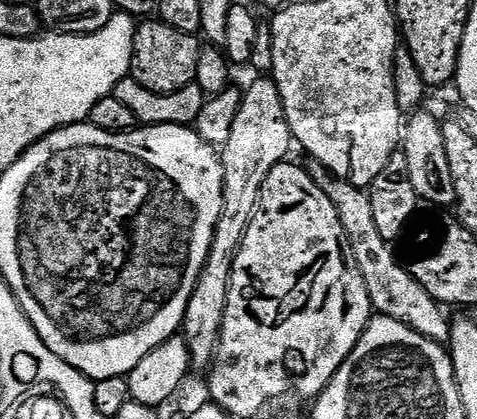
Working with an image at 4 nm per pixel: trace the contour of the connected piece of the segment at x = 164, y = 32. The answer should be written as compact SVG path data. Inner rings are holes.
M146 18L134 29L130 76L158 95L172 94L196 81L196 65L200 62L203 41L195 33L176 30L160 18Z

